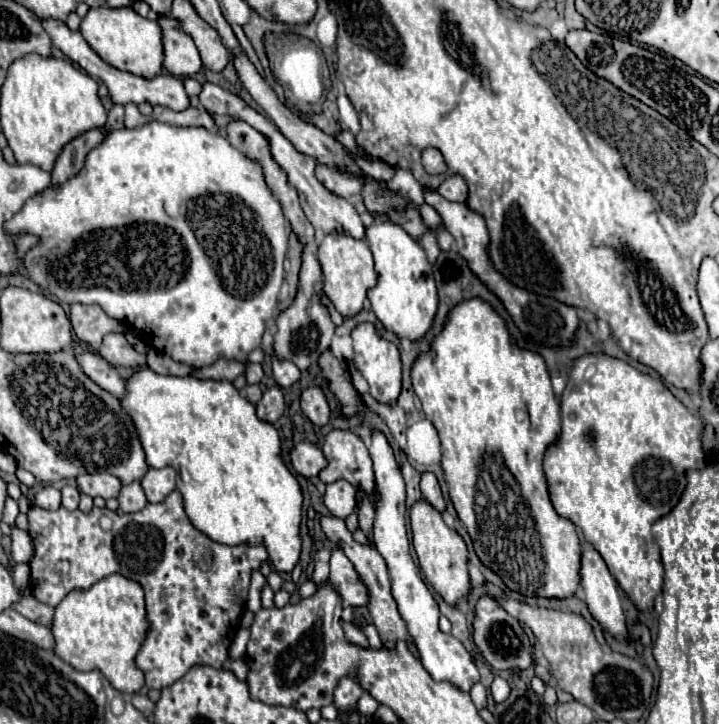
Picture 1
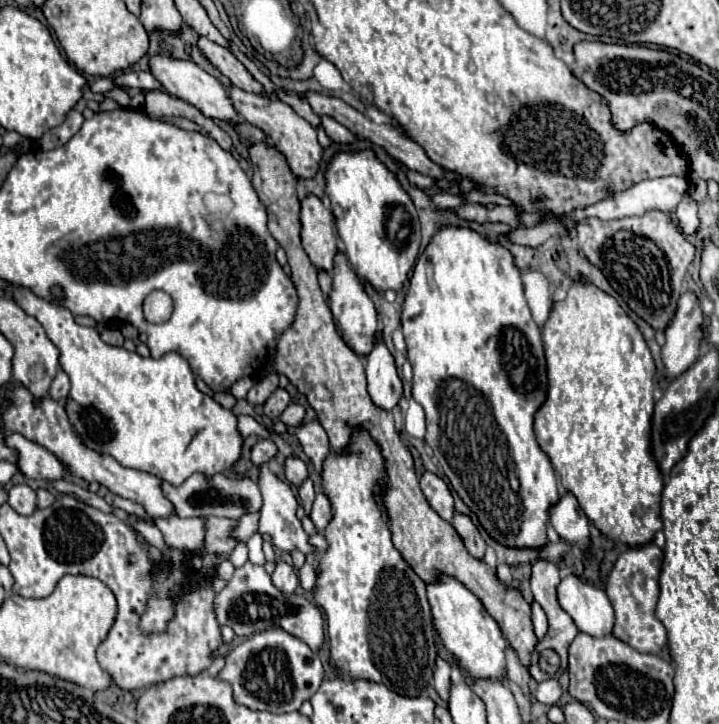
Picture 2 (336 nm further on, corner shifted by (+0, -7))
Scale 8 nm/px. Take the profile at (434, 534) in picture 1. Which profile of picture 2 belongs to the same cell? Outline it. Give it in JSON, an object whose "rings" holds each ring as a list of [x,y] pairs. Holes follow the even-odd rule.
{"rings":[[[440,573],[436,581],[428,583],[426,593],[434,615],[434,627],[438,629],[444,647],[458,659],[458,663],[468,671],[468,675],[472,679],[474,677],[502,679],[502,673],[506,671],[504,659],[506,639],[498,623],[484,609],[482,601],[464,583],[446,573]]]}

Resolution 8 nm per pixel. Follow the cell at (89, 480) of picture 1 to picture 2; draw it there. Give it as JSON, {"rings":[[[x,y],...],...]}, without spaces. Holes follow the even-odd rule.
{"rings":[[[18,433],[8,437],[6,443],[18,451],[18,469],[26,477],[46,479],[46,481],[64,479],[64,475],[66,475],[64,465],[46,447],[42,447],[34,441],[28,441],[26,437],[22,437]]]}

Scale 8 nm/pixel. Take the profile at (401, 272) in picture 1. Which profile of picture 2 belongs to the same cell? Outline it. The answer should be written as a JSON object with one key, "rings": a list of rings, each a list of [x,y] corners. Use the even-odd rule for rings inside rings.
{"rings":[[[372,151],[338,153],[326,171],[326,193],[332,201],[332,213],[336,217],[338,235],[346,247],[346,257],[356,275],[368,281],[378,293],[386,293],[388,289],[398,293],[408,279],[408,271],[412,271],[416,265],[422,243],[418,213],[412,199],[402,191],[396,177],[376,159]]]}

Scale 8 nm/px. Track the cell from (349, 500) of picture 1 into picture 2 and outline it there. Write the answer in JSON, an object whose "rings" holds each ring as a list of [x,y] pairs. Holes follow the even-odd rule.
{"rings":[[[316,493],[310,519],[312,519],[312,523],[316,525],[318,531],[324,531],[326,525],[330,523],[330,519],[332,519],[332,505],[330,505],[330,499],[324,493]]]}

